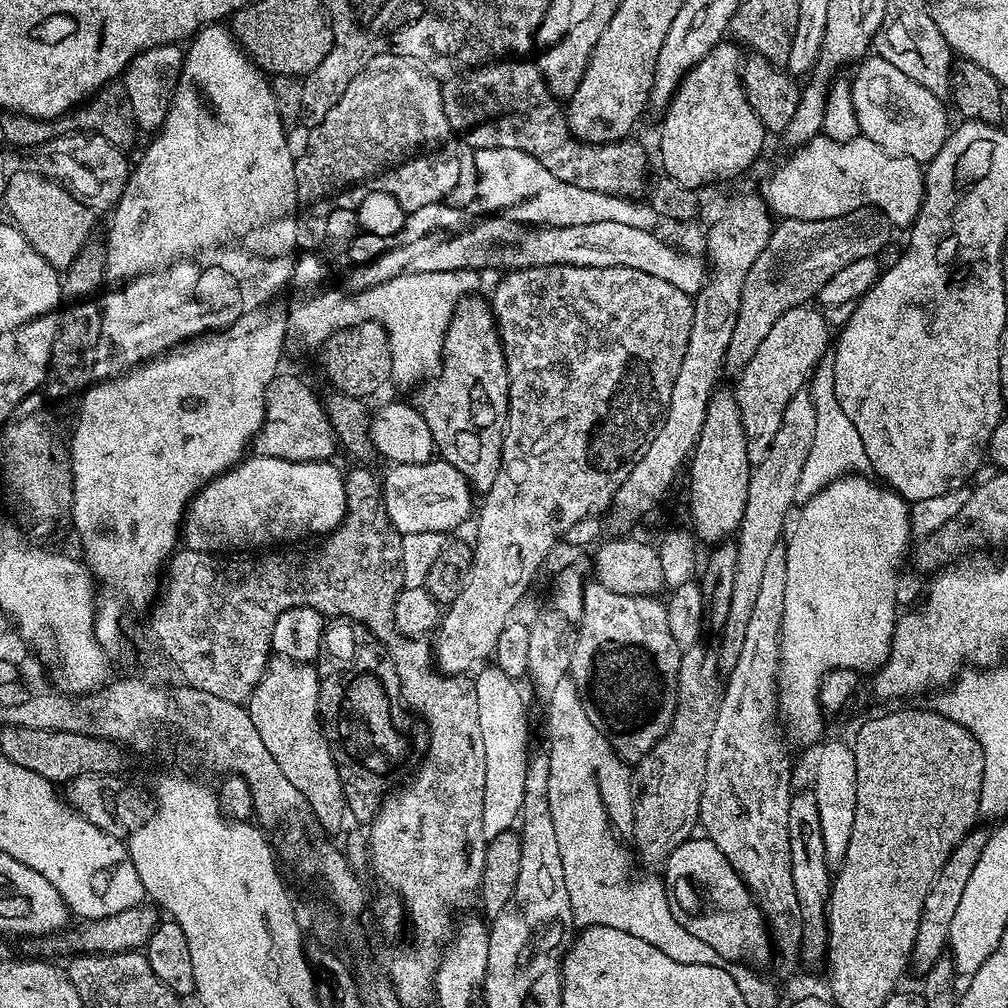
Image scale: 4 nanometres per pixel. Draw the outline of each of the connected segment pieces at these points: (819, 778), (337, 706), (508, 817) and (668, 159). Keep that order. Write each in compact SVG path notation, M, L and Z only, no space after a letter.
M840 740L826 743L818 754L814 776L812 791L818 807L818 818L821 819L826 862L829 868L838 870L844 864L846 852L849 850L857 810L858 770L851 745Z
M341 619L339 622L329 623L324 629L318 659L318 671L320 674L320 718L324 725L324 736L328 740L332 757L336 759L336 765L340 768L340 774L368 774L368 756L380 756L380 744L376 742L376 736L374 736L372 718L366 720L366 716L360 712L360 708L354 710L350 706L348 690L352 690L354 682L362 674L368 674L368 672L376 678L376 682L380 682L380 692L382 692L384 700L388 702L388 708L386 708L386 732L388 732L388 736L384 736L384 744L392 744L394 732L396 732L394 730L394 701L400 700L402 696L400 680L396 676L396 661L385 652L384 645L377 640L376 635L370 629L364 627L363 624Z
M485 665L475 677L474 687L482 722L482 742L486 751L486 785L483 795L482 830L488 841L511 831L519 821L525 797L528 746L528 716L524 698L515 682L501 666Z
M721 42L717 44L702 62L695 64L686 74L686 78L678 87L667 108L663 109L664 121L660 124L660 164L664 167L663 175L695 190L703 190L707 184L715 180L728 180L739 172L744 172L760 156L764 148L766 129L750 110L750 102L746 102L744 85L740 83L742 52L735 43Z

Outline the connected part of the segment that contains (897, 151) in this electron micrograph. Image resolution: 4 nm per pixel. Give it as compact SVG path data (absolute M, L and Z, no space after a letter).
M869 55L859 61L856 70L856 77L851 77L850 83L860 135L870 138L870 142L892 156L905 156L921 162L934 159L948 140L950 131L945 101L926 90L926 86L918 86L918 82L906 78L898 66L890 66L890 62L881 56Z

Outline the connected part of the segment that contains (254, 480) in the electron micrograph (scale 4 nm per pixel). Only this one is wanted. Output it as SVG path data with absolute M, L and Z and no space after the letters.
M253 455L252 460L245 459L235 468L217 476L207 487L194 496L186 513L182 532L183 539L188 540L187 547L193 552L210 552L213 554L244 554L247 548L264 550L275 540L300 540L303 536L323 538L338 528L348 507L346 506L345 473L335 468L335 463L290 462L282 458Z

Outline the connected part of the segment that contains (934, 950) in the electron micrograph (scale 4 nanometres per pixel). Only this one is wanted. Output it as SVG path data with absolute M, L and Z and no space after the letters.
M973 830L965 834L962 842L958 844L952 852L950 858L942 866L936 881L930 886L926 894L926 902L922 906L922 918L920 919L920 929L916 935L916 946L912 950L910 961L913 969L917 968L920 974L925 974L938 962L940 956L945 955L949 947L948 935L951 930L951 923L954 914L957 913L958 902L961 901L962 893L969 883L970 874L974 871L974 866L978 863L978 858L982 855L983 847L986 846L989 833L987 831Z

